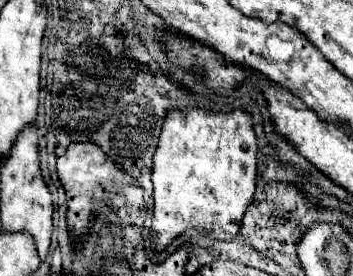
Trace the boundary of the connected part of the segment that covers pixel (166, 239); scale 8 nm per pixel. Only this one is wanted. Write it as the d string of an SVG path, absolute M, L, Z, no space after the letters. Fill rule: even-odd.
M208 109L168 111L158 149L154 153L154 249L162 251L170 241L192 227L210 231L212 239L234 239L244 211L256 187L256 133L252 115L244 109L214 113Z

